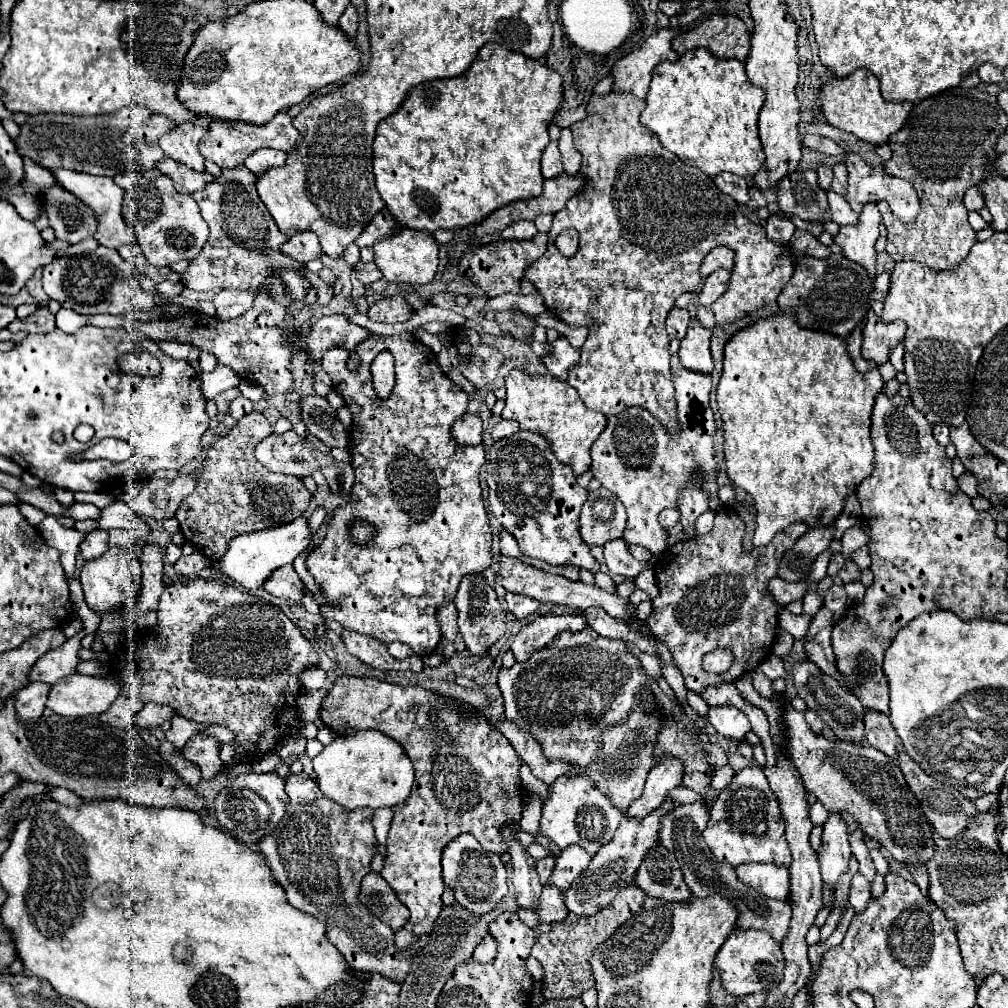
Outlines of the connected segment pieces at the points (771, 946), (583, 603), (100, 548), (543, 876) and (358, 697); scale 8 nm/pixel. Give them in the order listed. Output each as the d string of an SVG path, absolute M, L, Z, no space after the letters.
M734 929L732 935L726 939L726 943L720 947L714 959L714 969L718 971L726 993L740 999L744 995L752 995L776 987L784 971L784 957L780 945L776 945L776 941L772 941L768 933L758 929L748 929L748 931Z
M502 555L500 565L502 565L502 569L498 571L498 575L502 577L504 589L510 591L510 593L522 593L522 595L528 595L528 597L532 597L536 601L542 601L542 603L560 603L560 605L582 609L582 611L588 609L588 607L604 607L608 615L626 621L630 627L640 629L638 625L634 625L634 619L630 619L630 615L628 615L628 599L624 599L624 597L610 595L610 593L606 593L602 589L596 589L594 585L584 585L582 581L570 581L570 579L560 577L560 575L544 573L544 571L534 569L532 565L524 563L520 559L510 559L510 557Z
M104 529L90 531L84 537L84 541L80 543L80 553L86 561L94 559L94 557L100 557L106 549L108 549L108 531L104 531Z
M548 855L546 859L536 861L536 871L538 871L538 875L540 875L540 883L546 885L546 883L548 883L548 877L550 877L552 871L554 871L554 857Z
M338 677L322 701L320 717L334 733L352 735L360 729L378 729L398 741L414 763L414 787L410 797L392 809L394 819L386 843L388 853L384 869L380 871L380 875L396 891L398 899L410 909L408 923L404 929L394 933L394 943L400 951L414 945L422 935L428 935L442 909L440 897L444 891L444 881L440 857L444 847L460 833L472 833L484 849L500 855L506 851L500 837L502 825L516 825L520 821L524 787L520 783L520 759L516 749L486 721L482 713L464 713L462 707L462 699L442 695L440 691L424 689L420 685L394 685L370 677Z

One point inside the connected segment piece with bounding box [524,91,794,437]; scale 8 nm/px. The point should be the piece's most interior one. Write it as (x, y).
(646, 220)

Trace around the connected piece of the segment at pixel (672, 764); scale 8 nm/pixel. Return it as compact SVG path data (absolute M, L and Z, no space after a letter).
M664 755L656 763L656 767L650 769L644 793L642 793L640 799L636 799L628 807L628 815L644 817L646 813L656 809L664 801L664 797L666 797L666 793L670 789L682 785L682 779L684 779L684 763L680 759L676 759L676 757Z

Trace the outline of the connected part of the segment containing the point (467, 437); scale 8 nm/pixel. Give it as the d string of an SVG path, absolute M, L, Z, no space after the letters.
M466 413L452 425L452 437L458 445L478 445L482 443L482 419L478 415Z

